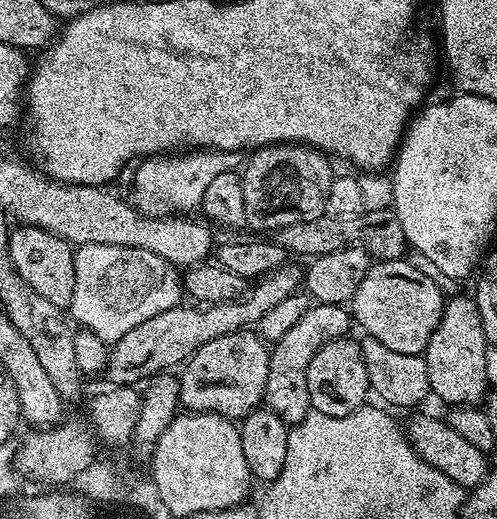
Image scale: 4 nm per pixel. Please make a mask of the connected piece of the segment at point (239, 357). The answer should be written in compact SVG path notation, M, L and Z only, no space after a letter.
M255 330L230 332L221 338L213 338L213 342L205 342L178 373L180 405L189 412L208 412L242 422L264 403L270 357L268 341L261 339Z

